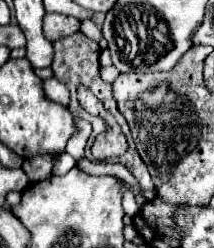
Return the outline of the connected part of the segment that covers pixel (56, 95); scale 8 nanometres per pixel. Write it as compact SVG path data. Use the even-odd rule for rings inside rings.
M47 79L45 81L45 93L49 95L49 99L61 103L61 105L69 105L69 95L67 95L67 87L57 81L57 79Z

